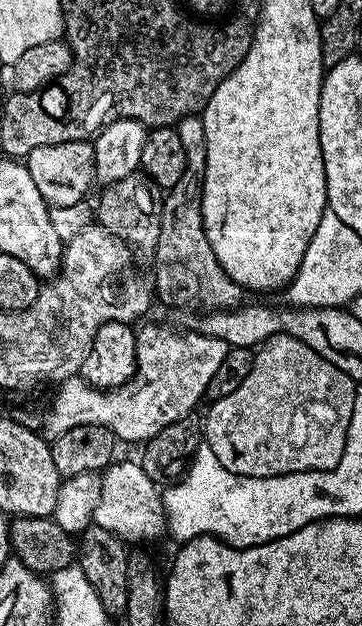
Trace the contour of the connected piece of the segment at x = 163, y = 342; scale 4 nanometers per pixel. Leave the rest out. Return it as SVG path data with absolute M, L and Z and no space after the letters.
M138 327L136 331L136 369L134 376L124 385L109 389L99 389L90 386L81 377L63 379L57 384L52 395L50 412L46 415L44 435L47 440L59 439L68 429L76 425L100 425L108 428L115 440L126 443L145 444L147 439L156 437L164 425L172 425L172 421L180 421L195 409L198 402L203 402L208 381L220 369L220 361L224 361L228 348L224 341L213 339L207 335L186 331L173 331L170 327Z

